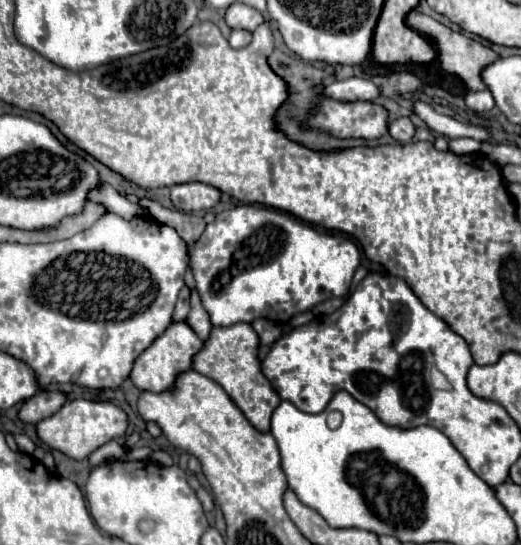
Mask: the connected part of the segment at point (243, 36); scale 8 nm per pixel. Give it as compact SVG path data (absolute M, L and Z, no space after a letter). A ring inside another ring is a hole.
M231 30L231 36L229 36L229 44L233 48L243 48L251 42L251 32L247 30Z

